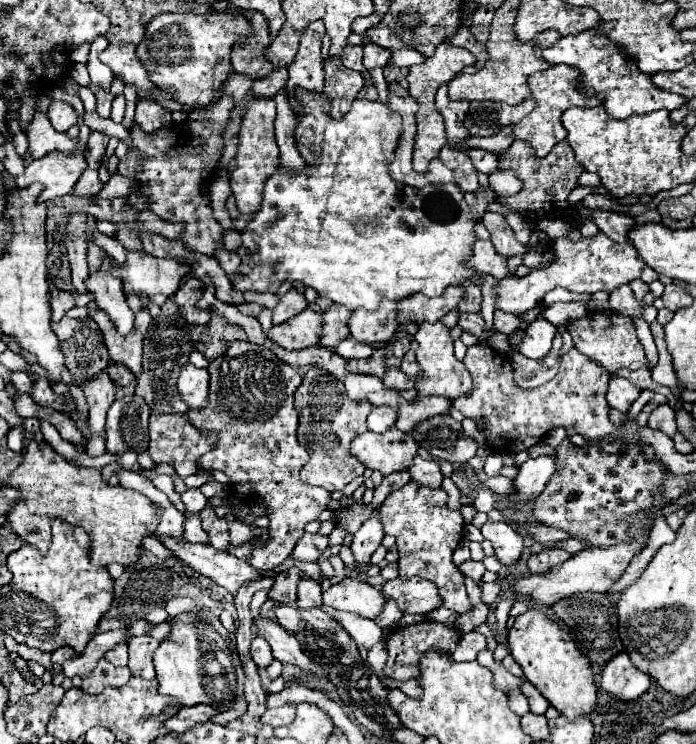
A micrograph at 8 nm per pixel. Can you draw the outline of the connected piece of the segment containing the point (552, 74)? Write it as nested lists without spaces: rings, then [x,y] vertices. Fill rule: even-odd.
[[[556,64],[550,66],[544,72],[536,72],[532,74],[532,78],[528,78],[528,86],[532,92],[532,98],[536,100],[538,108],[532,110],[532,114],[528,114],[528,118],[522,118],[516,126],[514,126],[514,136],[518,140],[526,140],[538,156],[546,156],[558,142],[562,142],[566,138],[566,130],[562,126],[562,114],[572,108],[572,106],[598,106],[602,104],[600,98],[590,96],[590,94],[580,94],[580,70],[572,68],[572,66],[564,66],[564,64]]]

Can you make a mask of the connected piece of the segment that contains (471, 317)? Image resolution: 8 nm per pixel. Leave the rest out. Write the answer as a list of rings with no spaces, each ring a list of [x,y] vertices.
[[[458,312],[458,326],[464,330],[464,332],[470,332],[470,334],[476,334],[480,340],[488,340],[496,334],[496,330],[490,330],[490,332],[484,332],[484,320],[480,314],[466,314],[466,312]]]

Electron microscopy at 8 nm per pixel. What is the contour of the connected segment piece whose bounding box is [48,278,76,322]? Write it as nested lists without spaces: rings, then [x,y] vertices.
[[[48,278],[50,284],[50,308],[52,308],[52,322],[60,322],[62,316],[76,306],[74,296],[70,292],[62,292],[54,286],[54,282]]]

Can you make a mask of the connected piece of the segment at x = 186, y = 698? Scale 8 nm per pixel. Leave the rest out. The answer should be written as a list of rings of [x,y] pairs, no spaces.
[[[188,612],[170,618],[170,634],[158,644],[152,658],[158,692],[176,698],[180,706],[210,704],[218,710],[232,710],[234,698],[244,694],[244,672],[236,650],[236,636],[212,612]]]

